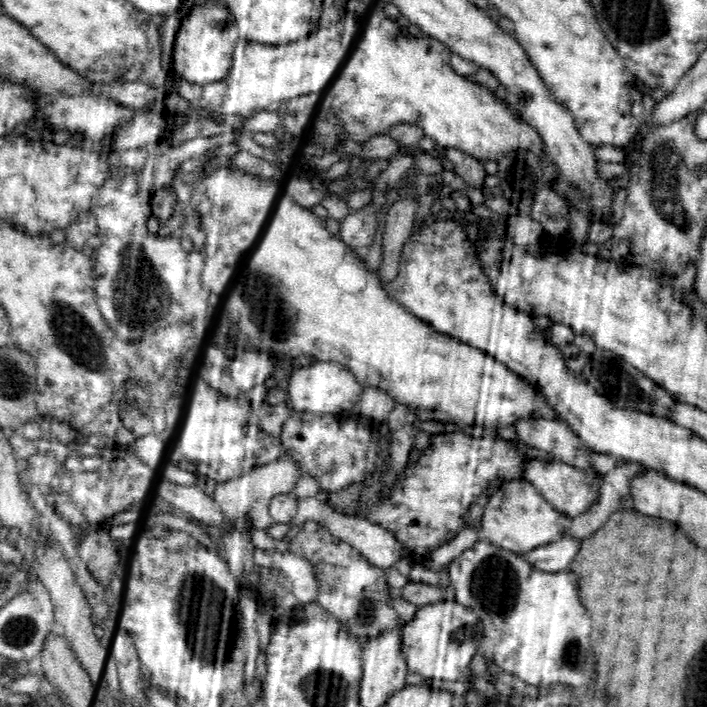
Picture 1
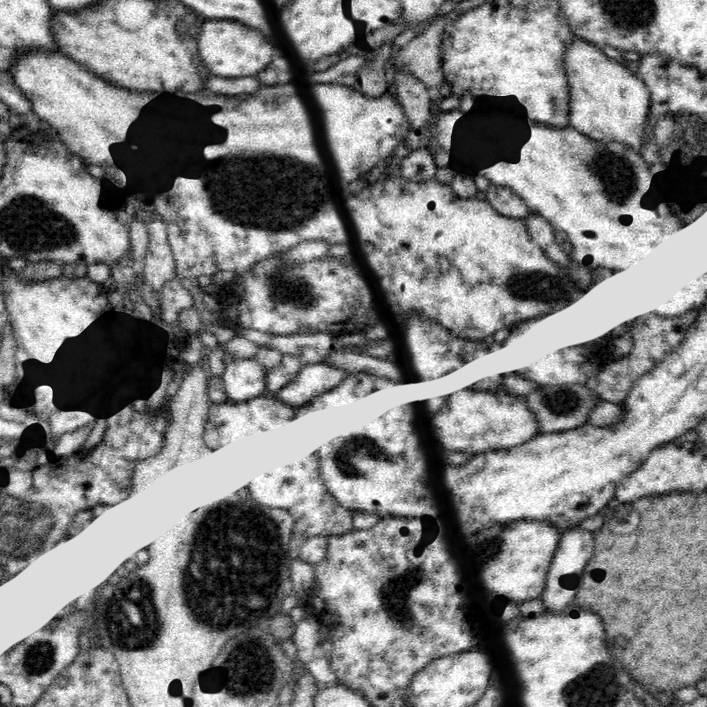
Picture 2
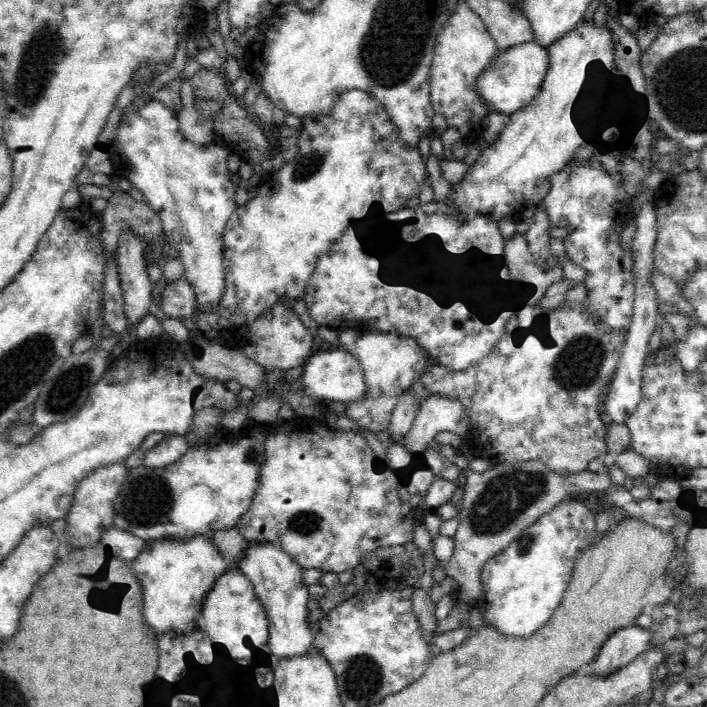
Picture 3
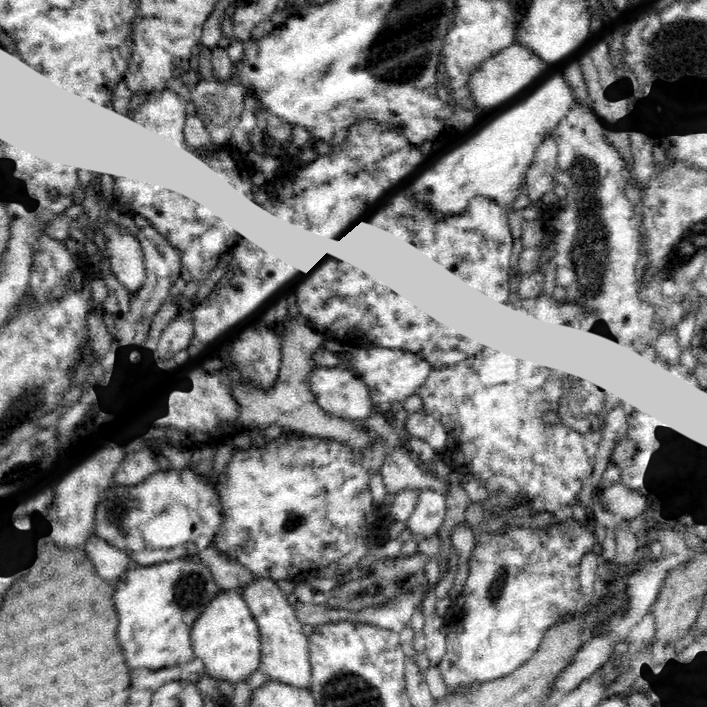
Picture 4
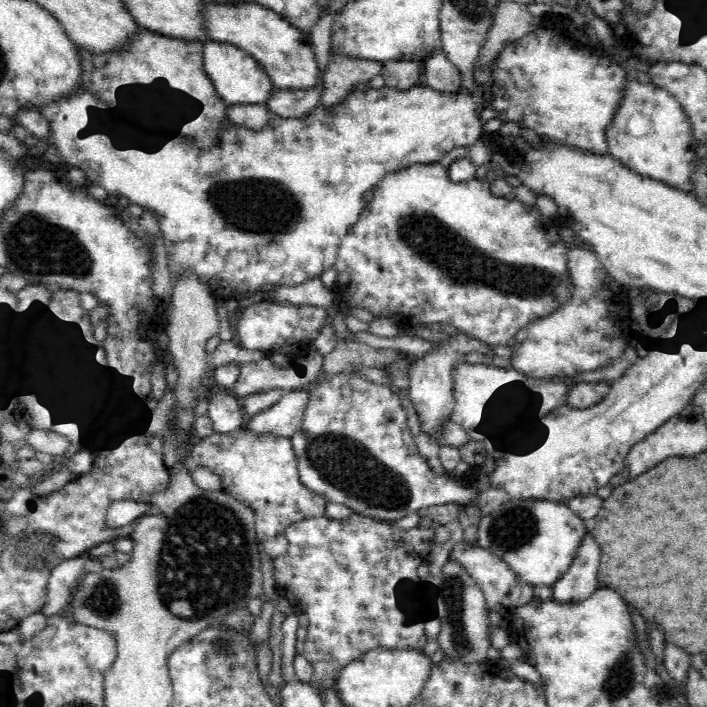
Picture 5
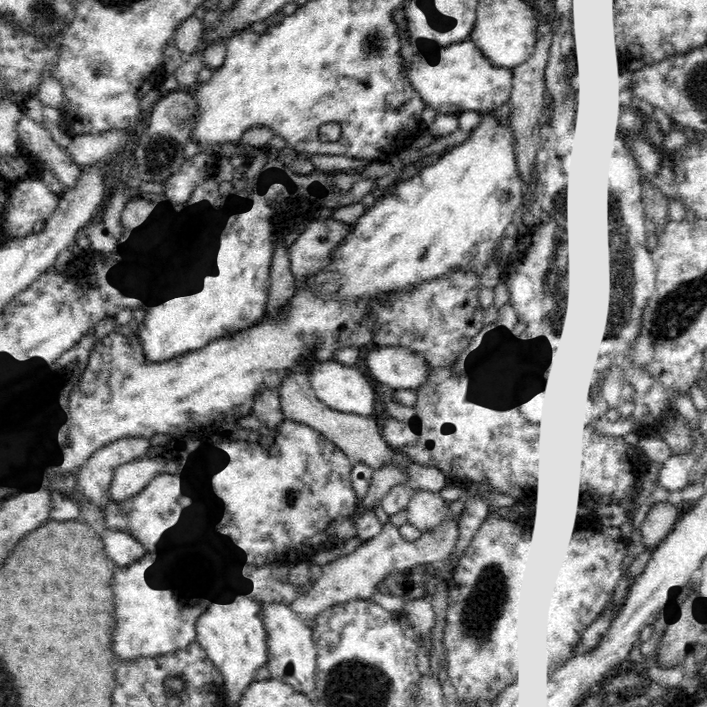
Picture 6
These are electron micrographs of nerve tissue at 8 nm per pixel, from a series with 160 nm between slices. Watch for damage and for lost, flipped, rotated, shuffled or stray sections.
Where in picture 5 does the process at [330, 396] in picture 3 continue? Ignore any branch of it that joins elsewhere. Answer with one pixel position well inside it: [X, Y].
[284, 420]

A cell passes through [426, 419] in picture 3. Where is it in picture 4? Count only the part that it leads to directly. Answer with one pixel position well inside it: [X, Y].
[400, 471]

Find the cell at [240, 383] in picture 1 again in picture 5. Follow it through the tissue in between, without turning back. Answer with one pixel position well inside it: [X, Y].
[225, 411]

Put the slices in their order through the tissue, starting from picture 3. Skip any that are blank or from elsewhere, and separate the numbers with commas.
3, 4, 6, 1, 2, 5

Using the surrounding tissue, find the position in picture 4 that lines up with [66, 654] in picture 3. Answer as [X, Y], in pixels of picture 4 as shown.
[48, 683]

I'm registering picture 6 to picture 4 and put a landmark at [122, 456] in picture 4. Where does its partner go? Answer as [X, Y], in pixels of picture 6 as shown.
[129, 455]

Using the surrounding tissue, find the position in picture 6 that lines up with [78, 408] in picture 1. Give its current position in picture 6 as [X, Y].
[662, 403]

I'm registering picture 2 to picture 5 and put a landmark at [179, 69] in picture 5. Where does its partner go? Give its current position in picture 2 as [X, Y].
[184, 50]

